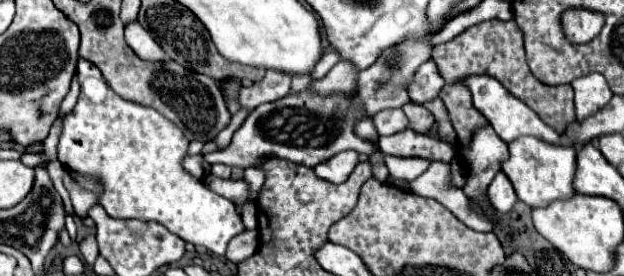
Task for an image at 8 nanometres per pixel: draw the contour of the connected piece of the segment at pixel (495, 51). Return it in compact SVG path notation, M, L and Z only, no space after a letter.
M495 18L495 20L473 24L459 36L455 36L453 40L441 46L435 46L431 58L437 62L437 68L447 84L461 82L465 76L469 78L473 74L487 74L487 76L497 78L513 96L525 102L545 124L555 128L559 134L565 134L567 126L575 122L573 88L569 84L547 86L533 76L525 60L523 34L515 20Z

